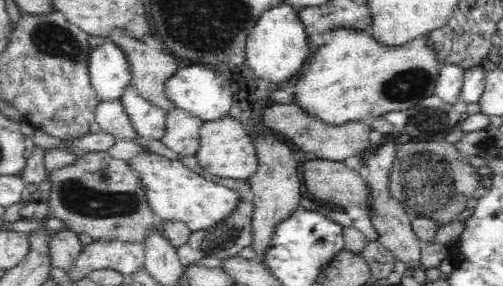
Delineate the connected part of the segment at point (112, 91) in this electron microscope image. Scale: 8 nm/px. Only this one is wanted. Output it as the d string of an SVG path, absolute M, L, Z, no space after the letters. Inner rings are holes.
M109 38L92 48L87 68L88 82L101 101L119 99L123 88L131 85L131 67L128 66L127 55Z

